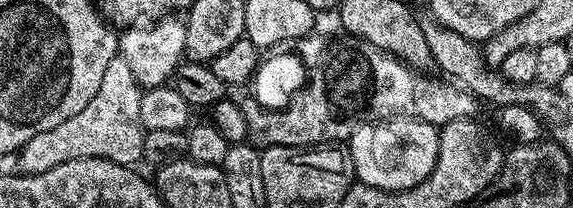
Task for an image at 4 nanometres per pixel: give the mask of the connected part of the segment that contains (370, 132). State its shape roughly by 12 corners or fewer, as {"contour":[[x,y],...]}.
{"contour":[[396,118],[349,137],[358,183],[400,192],[439,157],[439,128]]}

